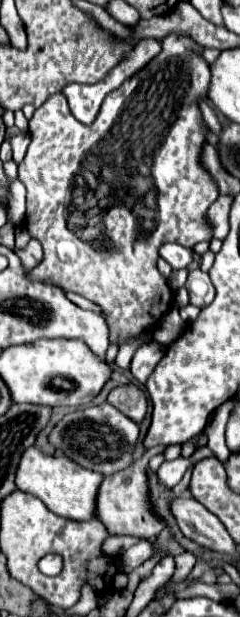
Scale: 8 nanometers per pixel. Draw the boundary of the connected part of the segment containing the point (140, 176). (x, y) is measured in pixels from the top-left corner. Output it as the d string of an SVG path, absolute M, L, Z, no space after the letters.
M167 35L167 39L161 41L159 55L155 59L151 59L151 63L147 63L147 67L143 67L143 71L137 71L135 75L131 75L131 79L125 79L121 87L117 87L115 91L111 91L107 95L107 99L103 101L103 105L99 109L99 115L95 117L95 121L91 125L79 123L71 115L67 97L63 93L51 95L39 109L35 109L35 115L29 121L31 145L29 145L29 151L27 151L25 159L19 163L19 175L17 177L27 189L25 227L27 227L29 235L43 245L43 259L37 267L27 271L27 279L41 281L41 283L51 281L65 291L79 293L79 295L87 297L89 301L97 303L107 313L105 321L109 325L111 341L117 341L119 345L123 341L127 341L129 337L137 337L137 335L143 335L143 333L149 335L151 329L157 325L157 321L163 317L163 313L173 303L173 293L171 293L171 287L167 285L167 279L163 275L159 275L159 271L157 271L159 247L167 241L179 241L185 247L193 247L199 241L211 241L213 239L211 223L207 221L207 211L209 211L211 203L215 203L215 199L219 197L219 189L217 189L217 183L215 183L213 175L209 175L209 171L203 167L203 161L201 161L203 145L207 143L209 125L205 123L205 119L201 115L199 99L207 97L209 83L211 83L209 63L201 57L203 51L205 49L199 47L189 35Z

